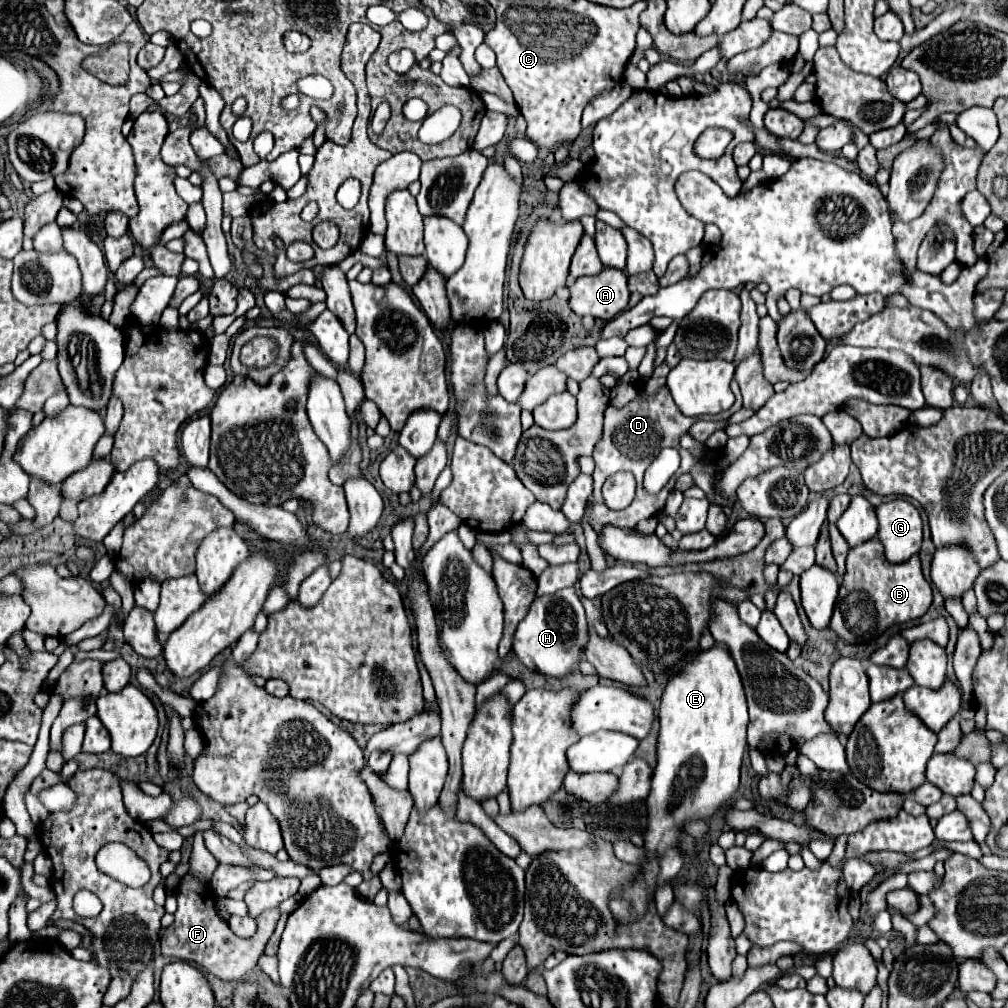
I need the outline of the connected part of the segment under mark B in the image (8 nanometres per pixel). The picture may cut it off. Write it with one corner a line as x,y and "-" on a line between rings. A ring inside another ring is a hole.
870,539
850,549
846,559
846,575
838,593
838,603
834,607
834,615
830,627
838,633
838,637
846,639
846,643
868,643
886,627
894,623
906,623
922,617
932,603
932,589
926,583
920,557
912,555
904,563
888,563
884,557
884,547
878,539
-
848,627
860,637
848,637
-
870,635
870,637
864,637

